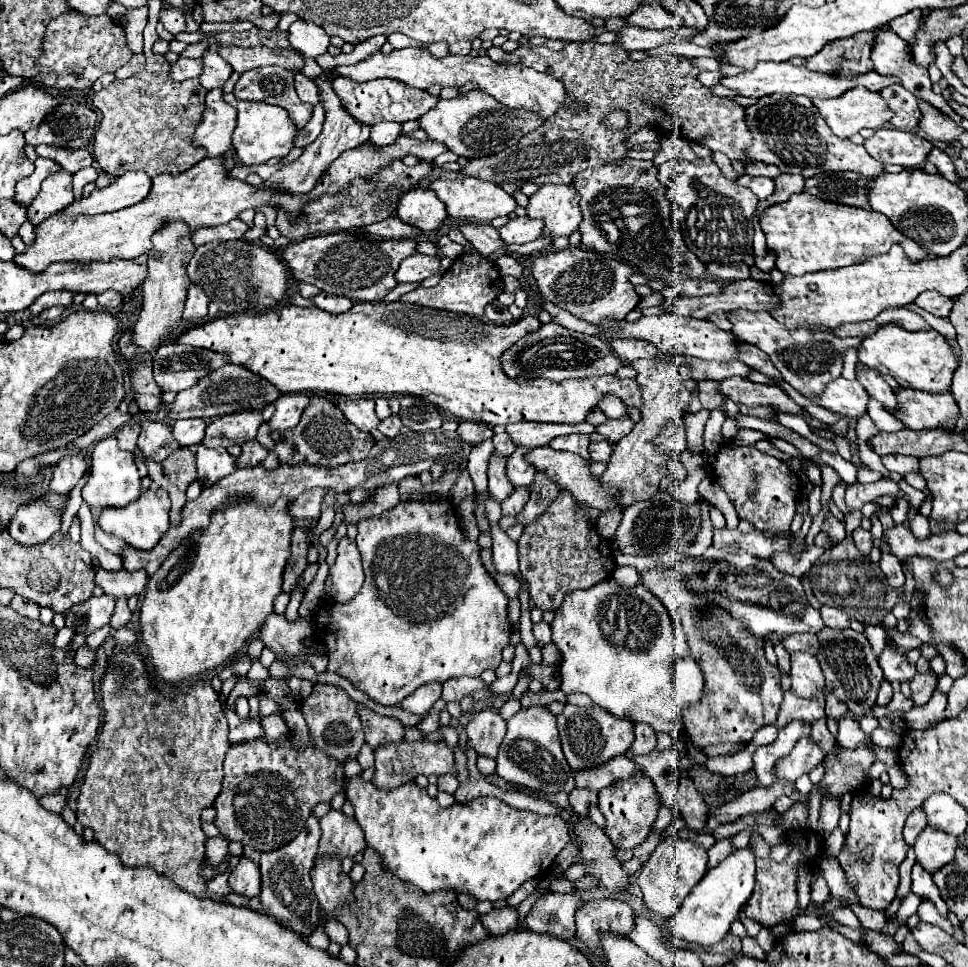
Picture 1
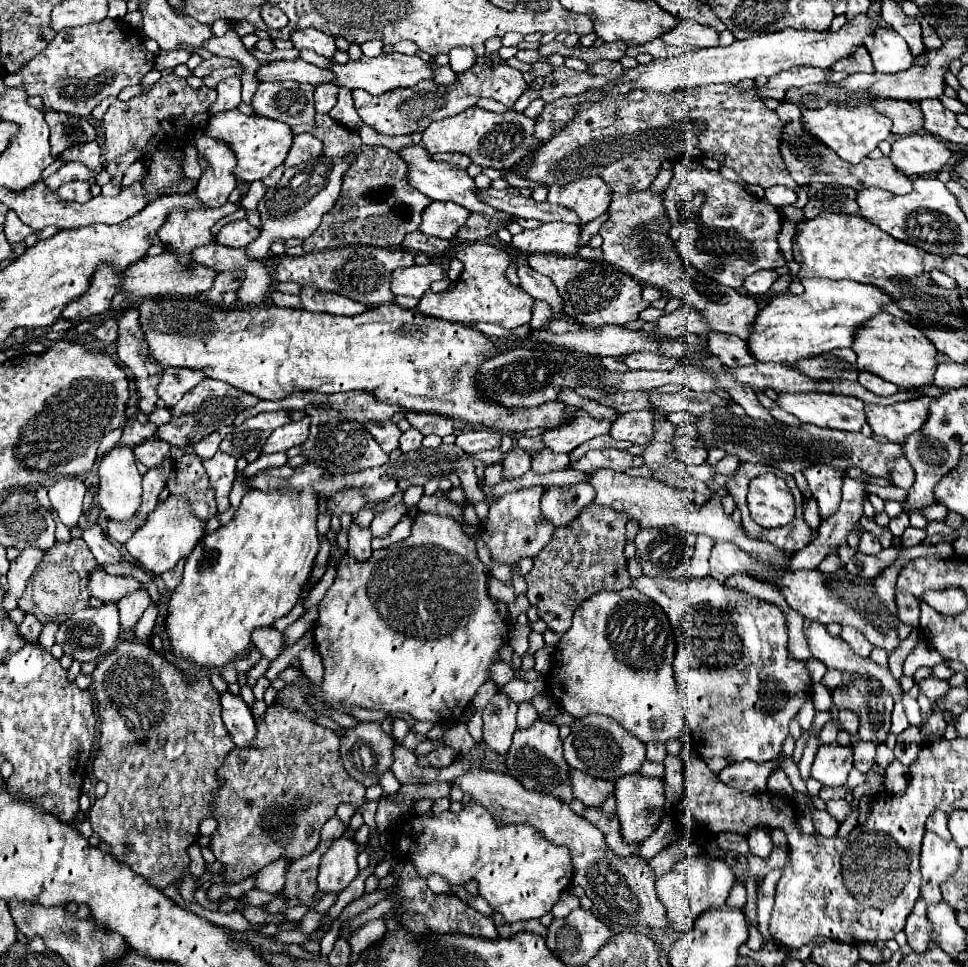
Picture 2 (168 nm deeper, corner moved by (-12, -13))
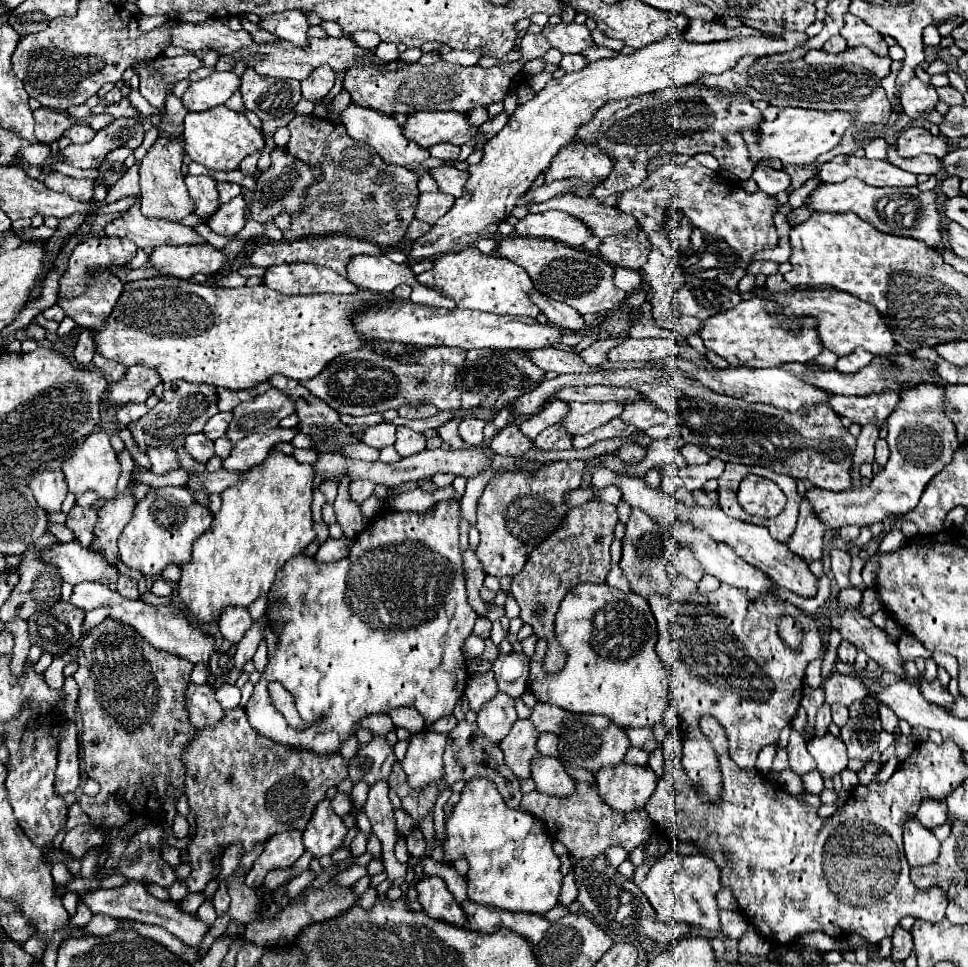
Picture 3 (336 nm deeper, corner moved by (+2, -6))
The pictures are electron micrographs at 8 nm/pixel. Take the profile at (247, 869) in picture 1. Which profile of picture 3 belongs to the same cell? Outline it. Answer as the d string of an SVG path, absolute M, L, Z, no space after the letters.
M290 830L276 834L264 844L264 852L256 858L252 870L246 876L246 884L250 888L260 888L266 874L274 868L288 868L304 854L302 834Z

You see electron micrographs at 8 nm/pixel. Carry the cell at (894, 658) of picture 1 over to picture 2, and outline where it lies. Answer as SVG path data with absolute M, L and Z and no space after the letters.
M928 677L924 681L918 683L920 685L920 691L930 699L930 701L936 701L940 697L944 697L950 689L948 681L942 681L942 679L936 679L936 677Z

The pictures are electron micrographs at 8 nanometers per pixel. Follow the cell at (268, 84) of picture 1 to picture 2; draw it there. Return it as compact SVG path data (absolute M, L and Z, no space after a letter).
M266 81L260 83L252 109L268 119L282 121L290 127L314 121L314 85L304 85L296 81Z

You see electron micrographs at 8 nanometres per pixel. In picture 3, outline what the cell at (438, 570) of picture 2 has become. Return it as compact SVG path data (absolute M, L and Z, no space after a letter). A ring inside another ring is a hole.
M442 500L434 510L422 514L386 510L372 518L346 558L318 564L306 554L298 554L282 568L268 600L284 600L284 608L272 612L272 620L284 620L284 628L276 632L280 638L278 650L270 656L266 674L262 672L246 704L250 724L260 734L284 746L338 752L340 742L346 740L358 720L368 714L386 714L392 708L414 706L426 724L452 714L468 680L462 646L478 618L466 600L468 594L464 594L458 510L456 500ZM272 680L282 682L286 690L290 690L306 728L290 728L284 716L272 706L266 688Z

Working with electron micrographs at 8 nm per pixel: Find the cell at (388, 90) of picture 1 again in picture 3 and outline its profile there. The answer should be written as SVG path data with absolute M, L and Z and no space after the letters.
M526 34L520 44L522 58L516 62L498 62L492 68L460 66L444 60L432 66L422 66L418 62L404 64L400 60L394 60L390 62L390 66L386 66L386 70L382 70L382 74L374 74L374 70L362 70L362 66L356 66L354 70L346 72L344 90L350 92L352 102L356 106L378 110L388 116L410 116L420 110L454 110L468 114L474 106L502 102L508 96L508 86L512 84L512 80L522 74L522 64L530 58L540 58L550 48L550 42L542 34Z

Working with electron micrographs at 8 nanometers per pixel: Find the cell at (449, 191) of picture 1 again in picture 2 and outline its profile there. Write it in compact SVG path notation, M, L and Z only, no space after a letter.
M410 145L410 147L404 147L398 151L398 155L406 161L408 165L408 181L412 187L416 187L418 191L422 191L424 195L428 195L430 199L436 199L436 201L452 201L452 203L458 203L462 207L466 207L468 211L472 213L480 213L480 215L486 215L490 219L490 225L496 225L496 221L500 217L508 217L506 213L502 211L496 211L492 209L490 205L486 205L484 201L478 199L476 195L476 185L472 181L472 177L468 177L468 173L452 163L446 163L446 161L434 161L428 151L422 147L422 145Z

